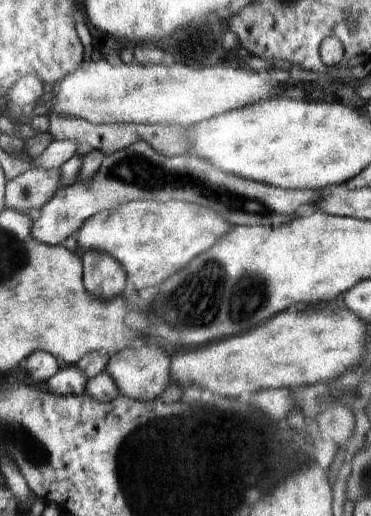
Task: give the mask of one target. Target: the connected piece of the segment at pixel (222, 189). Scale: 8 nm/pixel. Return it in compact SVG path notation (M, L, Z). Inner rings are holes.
M140 140L130 144L128 148L105 155L92 180L78 181L69 187L60 188L52 196L52 200L41 208L38 220L32 221L30 232L38 242L52 246L65 245L71 243L82 224L98 212L114 210L120 204L135 200L190 202L218 212L230 224L276 228L302 216L320 200L320 196L320 190L286 190L234 176L220 168L214 168L209 160L202 160L194 154L183 153L176 158L167 157L154 152L150 144Z

